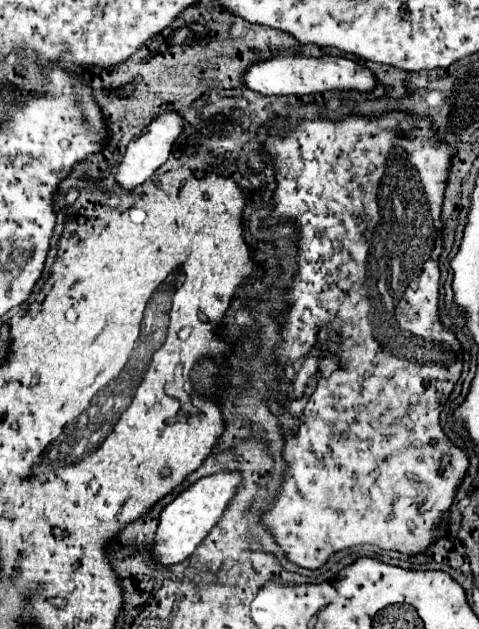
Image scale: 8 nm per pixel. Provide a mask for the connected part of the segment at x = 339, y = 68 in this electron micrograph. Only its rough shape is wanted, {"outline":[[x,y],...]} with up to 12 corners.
{"outline":[[274,56],[242,74],[264,96],[366,92],[374,74],[338,56]]}

